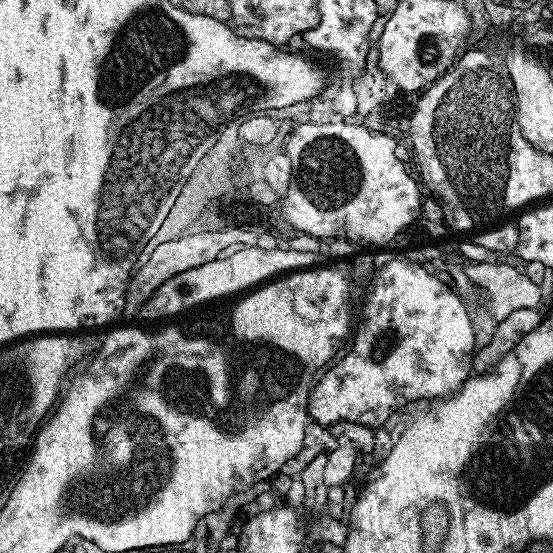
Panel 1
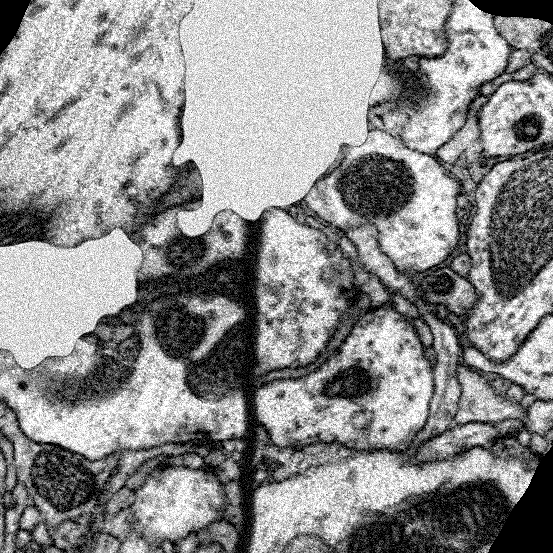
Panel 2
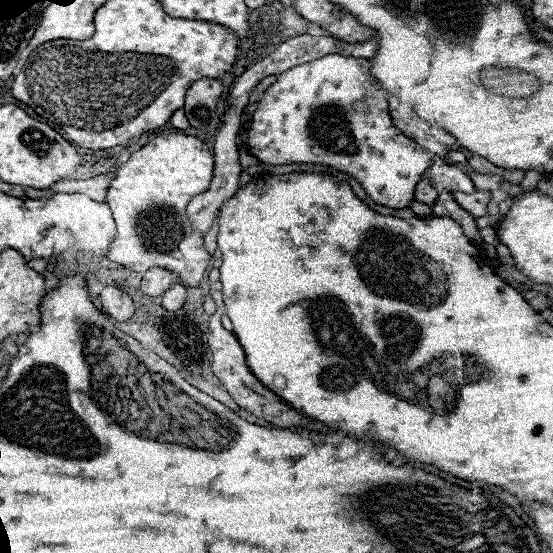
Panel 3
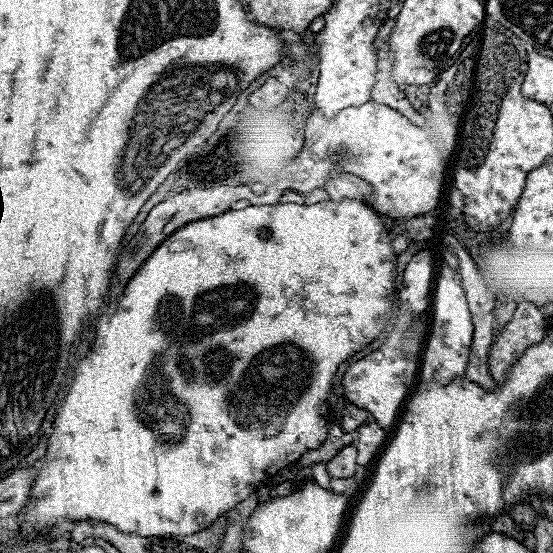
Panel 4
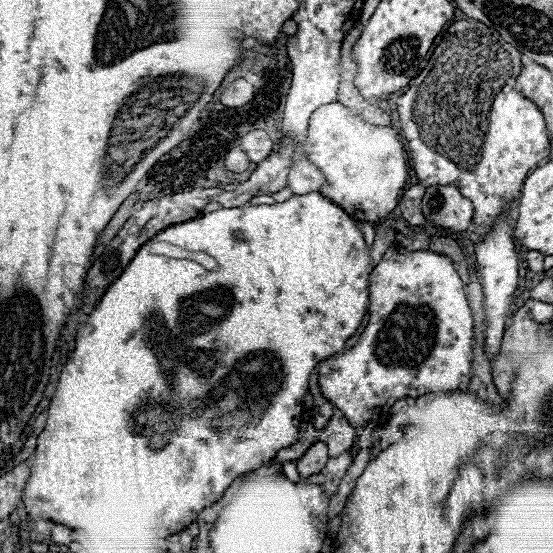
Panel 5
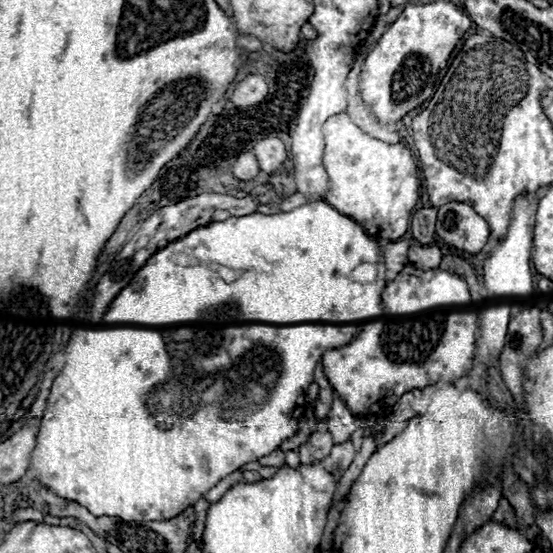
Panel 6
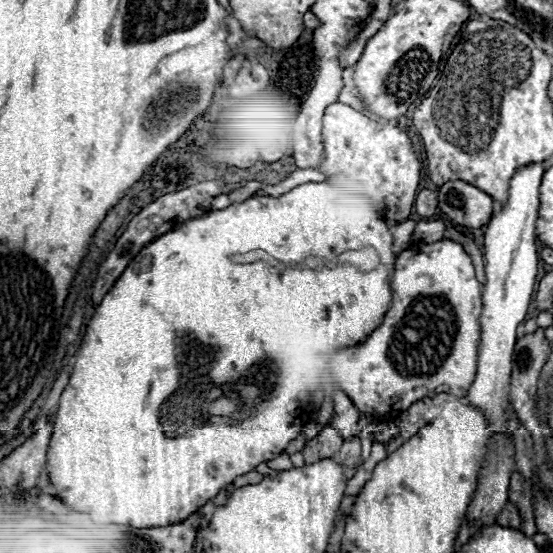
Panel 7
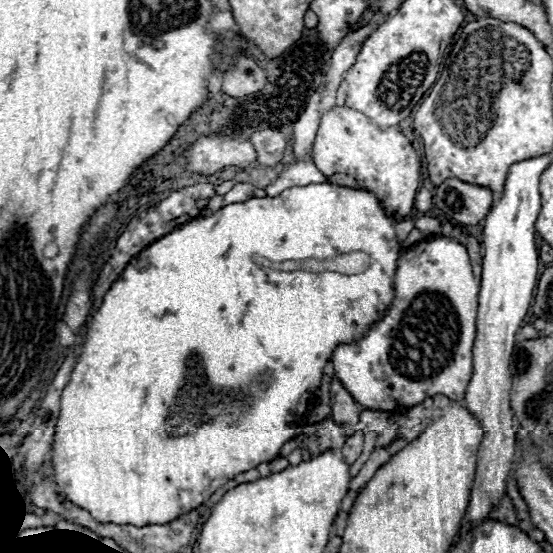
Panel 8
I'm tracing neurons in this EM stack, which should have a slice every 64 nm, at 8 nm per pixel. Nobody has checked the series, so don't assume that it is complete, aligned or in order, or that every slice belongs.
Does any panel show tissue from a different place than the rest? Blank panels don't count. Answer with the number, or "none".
none

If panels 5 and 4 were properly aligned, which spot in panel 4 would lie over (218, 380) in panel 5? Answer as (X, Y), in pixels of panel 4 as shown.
(237, 375)

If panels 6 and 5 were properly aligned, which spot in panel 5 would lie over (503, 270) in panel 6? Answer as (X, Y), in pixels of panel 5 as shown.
(492, 244)

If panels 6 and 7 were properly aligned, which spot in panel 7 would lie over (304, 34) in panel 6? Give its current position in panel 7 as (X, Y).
(307, 25)

